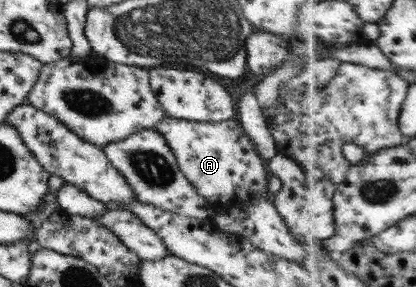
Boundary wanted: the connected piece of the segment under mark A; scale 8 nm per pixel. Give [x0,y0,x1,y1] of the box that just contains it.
[154,116,269,207]

